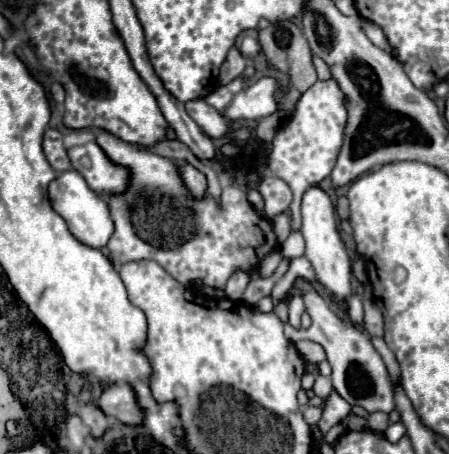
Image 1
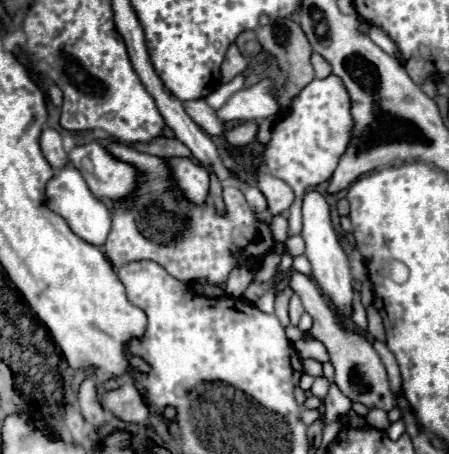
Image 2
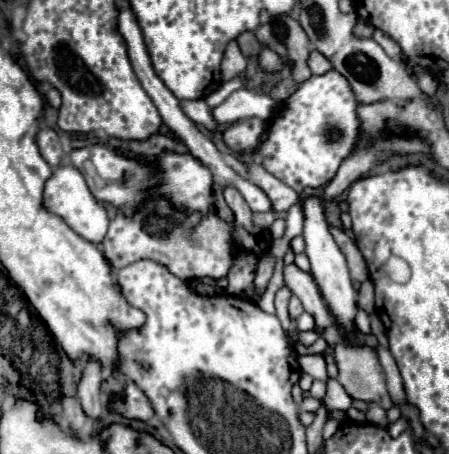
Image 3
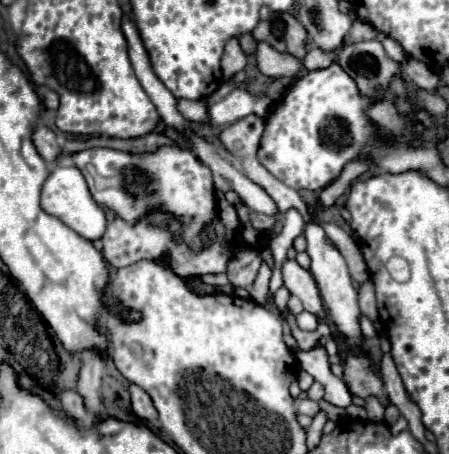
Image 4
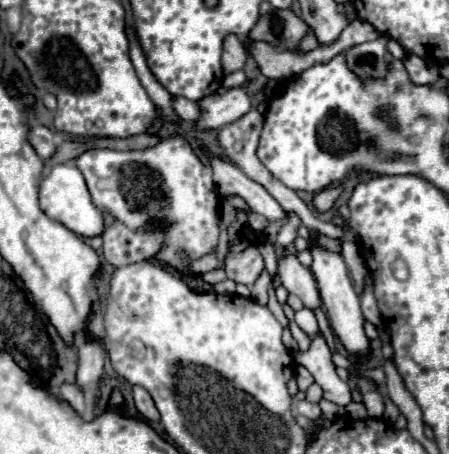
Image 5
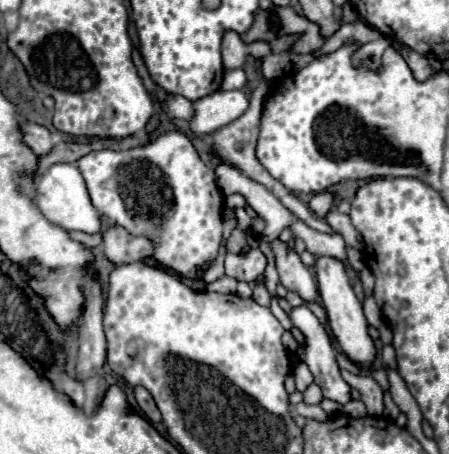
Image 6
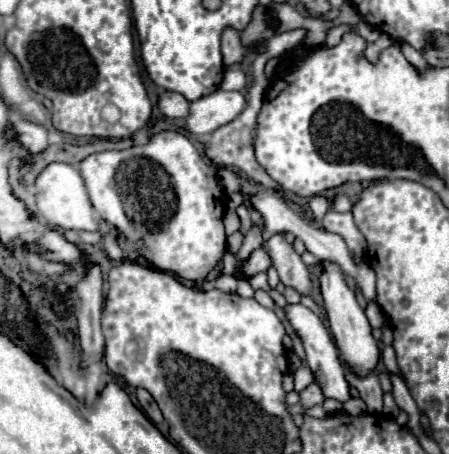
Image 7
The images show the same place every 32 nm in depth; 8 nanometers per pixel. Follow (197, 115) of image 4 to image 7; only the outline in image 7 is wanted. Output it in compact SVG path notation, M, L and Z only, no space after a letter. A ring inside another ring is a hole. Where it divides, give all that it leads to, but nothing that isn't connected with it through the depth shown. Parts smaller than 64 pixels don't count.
M164 90L164 92L158 94L158 108L168 118L188 118L190 102L176 92L166 92Z

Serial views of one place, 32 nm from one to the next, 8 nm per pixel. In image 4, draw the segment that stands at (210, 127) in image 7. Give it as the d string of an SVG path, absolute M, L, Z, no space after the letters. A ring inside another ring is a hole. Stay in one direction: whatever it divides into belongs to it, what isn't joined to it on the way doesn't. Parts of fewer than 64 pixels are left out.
M236 88L224 100L208 106L208 114L210 114L210 122L214 126L226 126L226 124L242 120L250 114L266 118L270 114L272 106L274 106L274 102L266 94L254 96L244 88Z

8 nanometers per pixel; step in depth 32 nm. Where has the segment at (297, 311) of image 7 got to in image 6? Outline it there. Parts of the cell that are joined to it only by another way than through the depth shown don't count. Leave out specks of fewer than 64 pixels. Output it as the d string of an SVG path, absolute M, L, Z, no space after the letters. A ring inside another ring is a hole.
M300 306L292 310L290 320L306 336L306 350L300 362L310 368L310 372L314 374L314 382L324 392L324 398L330 398L338 404L350 402L350 386L340 378L340 368L334 360L336 350L328 342L328 334L320 326L318 318L310 312L310 308Z

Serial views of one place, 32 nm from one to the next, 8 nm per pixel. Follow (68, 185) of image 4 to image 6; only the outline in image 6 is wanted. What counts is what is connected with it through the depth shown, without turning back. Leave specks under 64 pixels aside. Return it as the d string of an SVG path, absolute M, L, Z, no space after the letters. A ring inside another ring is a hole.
M54 164L44 176L36 180L36 202L40 212L54 224L66 230L78 230L86 234L96 234L102 228L102 218L90 202L86 182L74 164Z

